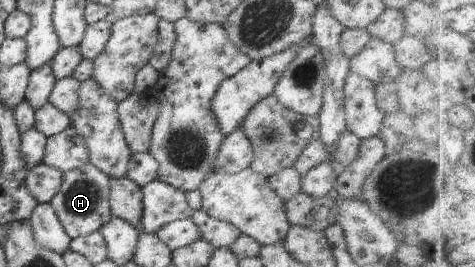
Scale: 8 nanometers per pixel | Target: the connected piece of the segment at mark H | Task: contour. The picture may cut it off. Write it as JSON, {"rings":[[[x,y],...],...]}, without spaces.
{"rings":[[[89,162],[75,170],[63,172],[62,187],[51,199],[50,205],[70,239],[96,233],[110,219],[110,181],[104,172]]]}

